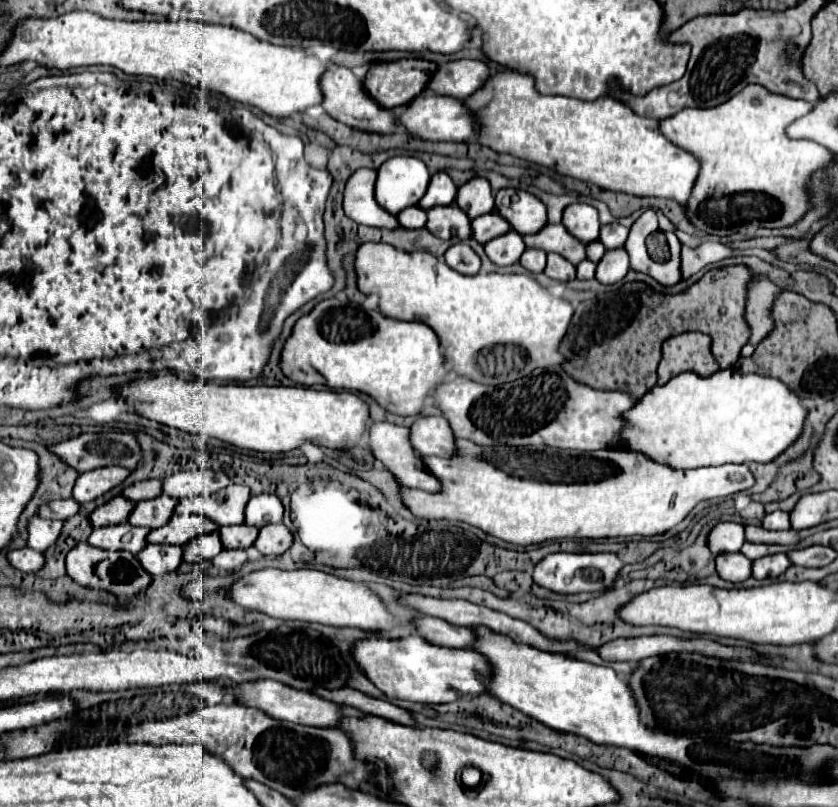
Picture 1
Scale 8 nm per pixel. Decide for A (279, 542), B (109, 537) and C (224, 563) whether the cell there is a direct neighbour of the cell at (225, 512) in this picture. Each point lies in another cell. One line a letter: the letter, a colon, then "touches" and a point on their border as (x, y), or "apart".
A: apart
B: apart
C: apart

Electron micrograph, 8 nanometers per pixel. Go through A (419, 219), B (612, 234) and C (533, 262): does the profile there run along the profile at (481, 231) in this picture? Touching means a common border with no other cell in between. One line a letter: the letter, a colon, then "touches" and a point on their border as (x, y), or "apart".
A: apart
B: apart
C: apart

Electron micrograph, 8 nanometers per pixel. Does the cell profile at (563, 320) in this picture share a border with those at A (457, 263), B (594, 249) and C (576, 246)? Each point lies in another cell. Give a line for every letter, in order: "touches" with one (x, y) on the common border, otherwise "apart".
A: touches (457, 270)
B: apart
C: apart

